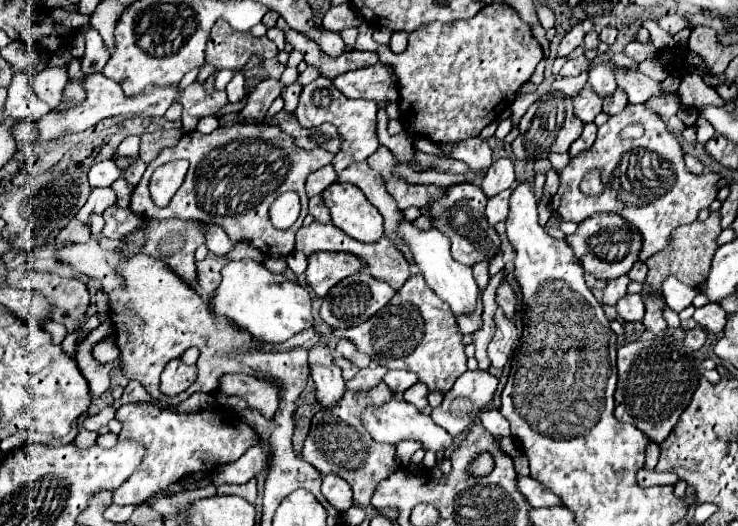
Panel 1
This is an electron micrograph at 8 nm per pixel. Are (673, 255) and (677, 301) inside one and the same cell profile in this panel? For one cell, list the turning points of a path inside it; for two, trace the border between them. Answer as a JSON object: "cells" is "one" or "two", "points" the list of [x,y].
{"cells":"two","points":[[659,293],[664,278],[667,278],[669,275],[676,276],[680,282],[687,284],[689,287],[699,289]]}

